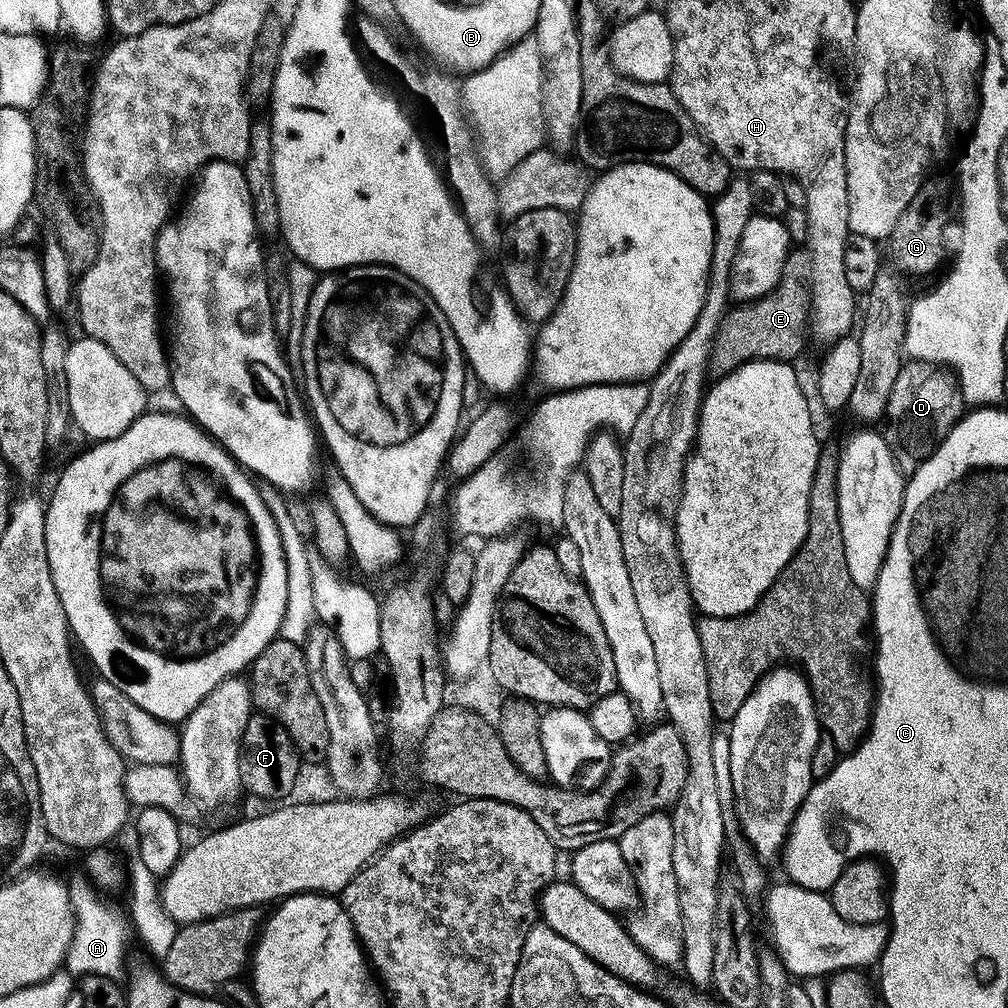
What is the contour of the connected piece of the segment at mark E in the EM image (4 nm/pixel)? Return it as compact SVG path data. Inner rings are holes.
M792 250L785 260L780 280L769 293L756 300L729 307L710 346L708 376L725 376L752 360L795 361L794 358L803 350L804 343L809 343L811 315L810 254L807 250Z

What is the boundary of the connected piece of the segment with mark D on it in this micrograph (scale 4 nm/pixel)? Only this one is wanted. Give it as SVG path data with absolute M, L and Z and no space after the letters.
M908 360L901 365L882 417L880 433L903 475L916 472L917 466L944 440L965 410L960 385L953 373L924 360Z

